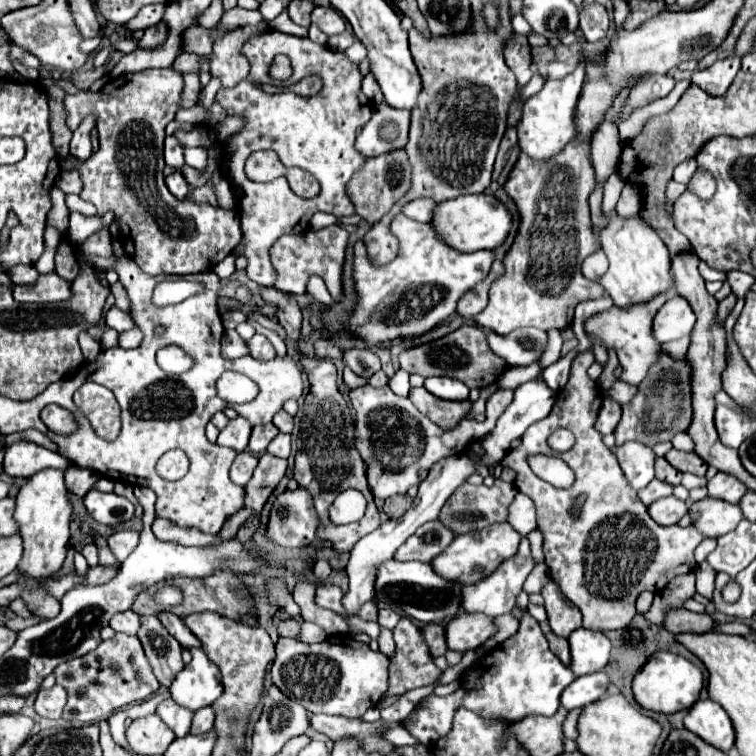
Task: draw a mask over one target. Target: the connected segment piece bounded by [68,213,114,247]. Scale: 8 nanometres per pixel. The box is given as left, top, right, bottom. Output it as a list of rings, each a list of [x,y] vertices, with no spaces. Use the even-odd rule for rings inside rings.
[[[70,213],[70,225],[68,225],[68,239],[72,241],[74,247],[78,247],[82,241],[86,241],[90,235],[102,231],[104,227],[110,227],[114,221],[112,213],[104,215],[94,215],[94,217],[84,217],[80,213]]]

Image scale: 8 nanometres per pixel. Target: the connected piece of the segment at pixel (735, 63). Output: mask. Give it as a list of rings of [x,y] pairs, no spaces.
[[[728,57],[722,61],[716,61],[708,67],[708,71],[694,71],[692,83],[704,89],[708,95],[724,95],[734,81],[736,73],[740,71],[740,57]]]

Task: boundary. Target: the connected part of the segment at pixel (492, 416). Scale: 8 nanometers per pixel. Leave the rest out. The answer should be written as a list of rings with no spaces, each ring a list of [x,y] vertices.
[[[356,387],[350,391],[350,401],[356,411],[356,447],[368,467],[368,485],[374,497],[388,499],[402,495],[410,485],[418,483],[418,469],[430,469],[444,457],[462,455],[474,441],[480,441],[490,433],[510,405],[514,391],[494,391],[486,401],[486,419],[462,419],[454,429],[442,429],[434,425],[424,413],[420,413],[408,397],[398,397],[390,387]]]

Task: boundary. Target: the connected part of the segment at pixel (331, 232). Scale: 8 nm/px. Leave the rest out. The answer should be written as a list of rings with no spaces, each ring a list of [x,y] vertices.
[[[328,225],[320,231],[308,231],[302,235],[282,235],[270,247],[270,261],[276,269],[274,287],[278,291],[300,295],[306,291],[308,277],[312,273],[316,273],[324,279],[332,297],[336,301],[340,301],[340,297],[342,297],[342,259],[344,259],[346,245],[348,245],[348,231],[340,225]]]

